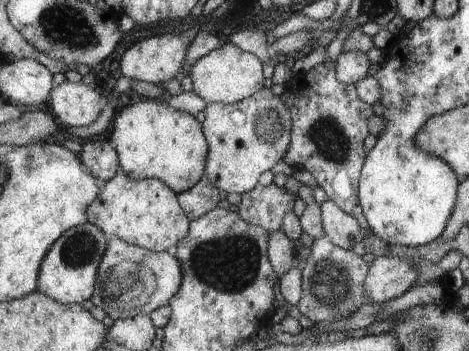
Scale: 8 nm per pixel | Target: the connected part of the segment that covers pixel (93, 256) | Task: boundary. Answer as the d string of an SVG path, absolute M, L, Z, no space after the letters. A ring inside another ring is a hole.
M90 222L68 229L55 241L40 265L39 281L36 291L64 304L82 304L95 293L99 279L100 261L107 251L108 236Z

